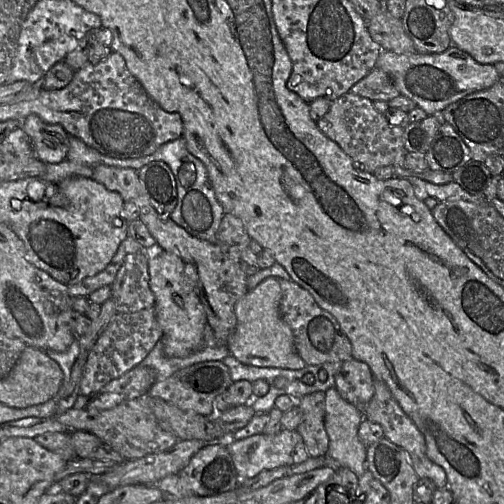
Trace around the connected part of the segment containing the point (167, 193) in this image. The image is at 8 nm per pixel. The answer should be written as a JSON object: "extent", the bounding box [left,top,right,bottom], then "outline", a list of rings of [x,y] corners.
{"extent":[137,161,177,219],"outline":[[[154,161],[137,172],[149,202],[159,218],[170,219],[177,205],[177,190],[176,179],[169,166],[162,161]]]}

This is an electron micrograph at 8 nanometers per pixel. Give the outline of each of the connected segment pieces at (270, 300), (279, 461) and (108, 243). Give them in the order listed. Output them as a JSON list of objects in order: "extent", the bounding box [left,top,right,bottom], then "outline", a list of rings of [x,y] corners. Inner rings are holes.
[{"extent":[227,277,306,370],"outline":[[[269,277],[248,291],[236,304],[237,324],[227,346],[230,354],[241,363],[256,367],[300,370],[306,366],[294,347],[290,327],[280,315],[281,288],[275,277]]]},{"extent":[228,429,302,480],"outline":[[[282,429],[275,435],[256,434],[241,440],[228,439],[230,453],[237,477],[246,480],[263,470],[292,465],[291,453],[302,440],[297,430]]]},{"extent":[9,177,128,286],"outline":[[[71,177],[57,185],[57,193],[65,198],[64,206],[48,203],[53,198],[44,196],[41,201],[29,200],[20,210],[12,212],[9,226],[23,241],[26,258],[35,267],[47,272],[55,280],[71,286],[86,277],[94,276],[104,270],[116,254],[119,245],[128,236],[128,222],[123,217],[124,200],[117,192],[110,191],[93,178]]]}]

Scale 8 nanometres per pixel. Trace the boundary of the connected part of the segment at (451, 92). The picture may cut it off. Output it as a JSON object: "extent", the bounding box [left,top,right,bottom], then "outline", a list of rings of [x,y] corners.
{"extent":[377,46,500,115],"outline":[[[450,46],[437,54],[397,54],[382,51],[377,67],[393,80],[400,95],[410,98],[427,115],[439,115],[448,105],[494,85],[500,75],[492,64],[480,64],[469,54]]]}

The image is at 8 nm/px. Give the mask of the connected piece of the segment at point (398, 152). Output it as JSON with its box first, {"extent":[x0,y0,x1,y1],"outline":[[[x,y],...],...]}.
{"extent":[316,92,406,173],"outline":[[[351,92],[333,101],[328,112],[316,123],[320,131],[337,143],[356,167],[368,173],[374,173],[381,167],[392,166],[398,157],[406,153],[403,137],[405,128],[390,125],[385,114],[378,112],[370,99]]]}

